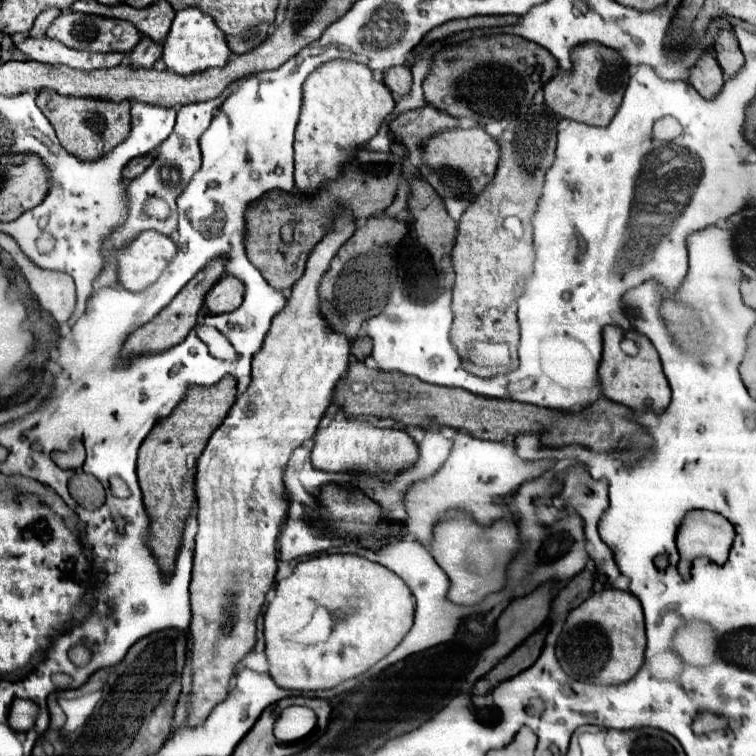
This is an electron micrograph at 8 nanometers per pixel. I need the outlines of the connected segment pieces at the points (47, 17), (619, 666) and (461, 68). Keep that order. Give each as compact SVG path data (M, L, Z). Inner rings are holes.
M48 8L48 10L44 10L44 12L34 20L34 26L32 26L32 30L30 30L30 36L44 36L46 28L52 24L52 20L54 20L58 14L60 14L58 8Z
M606 588L592 594L586 602L574 608L562 628L556 646L556 658L562 670L574 678L582 678L590 684L616 686L630 680L644 664L646 634L644 634L644 614L640 600L622 590Z
M474 36L458 46L446 46L436 54L432 72L424 80L424 96L438 110L446 110L456 118L468 116L486 126L488 122L510 118L520 106L528 106L534 94L554 76L556 68L558 62L546 48L520 36Z

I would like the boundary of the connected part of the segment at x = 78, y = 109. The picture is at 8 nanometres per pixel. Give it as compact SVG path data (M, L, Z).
M42 90L36 98L38 108L44 112L48 122L54 126L56 136L64 150L80 160L98 160L100 154L110 152L126 140L130 134L130 102L108 102L108 100L94 100L94 98L72 98L72 96L58 96L50 90Z

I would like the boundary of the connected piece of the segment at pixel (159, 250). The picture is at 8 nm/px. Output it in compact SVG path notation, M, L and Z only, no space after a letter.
M156 230L142 232L134 242L116 254L118 280L130 292L142 292L166 270L174 258L176 244Z

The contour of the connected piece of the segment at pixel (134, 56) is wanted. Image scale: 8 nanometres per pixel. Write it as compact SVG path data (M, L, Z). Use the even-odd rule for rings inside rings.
M144 36L128 56L130 68L152 68L160 56L162 56L162 44Z

